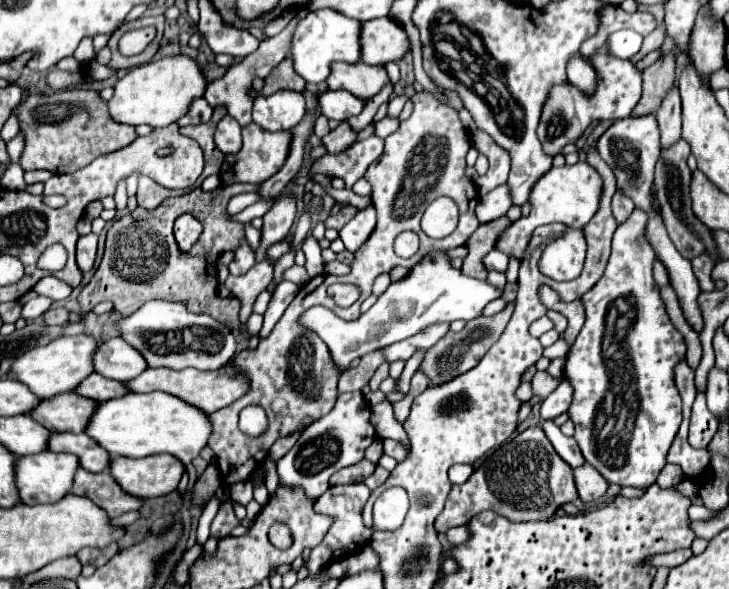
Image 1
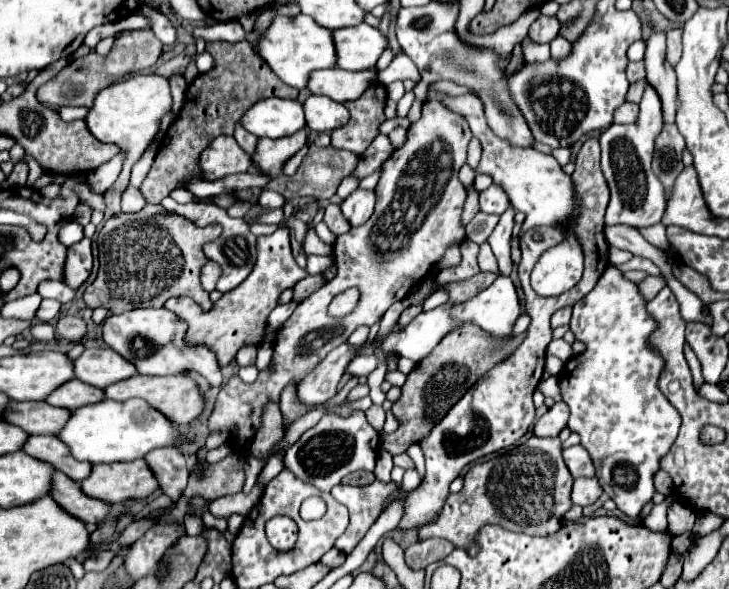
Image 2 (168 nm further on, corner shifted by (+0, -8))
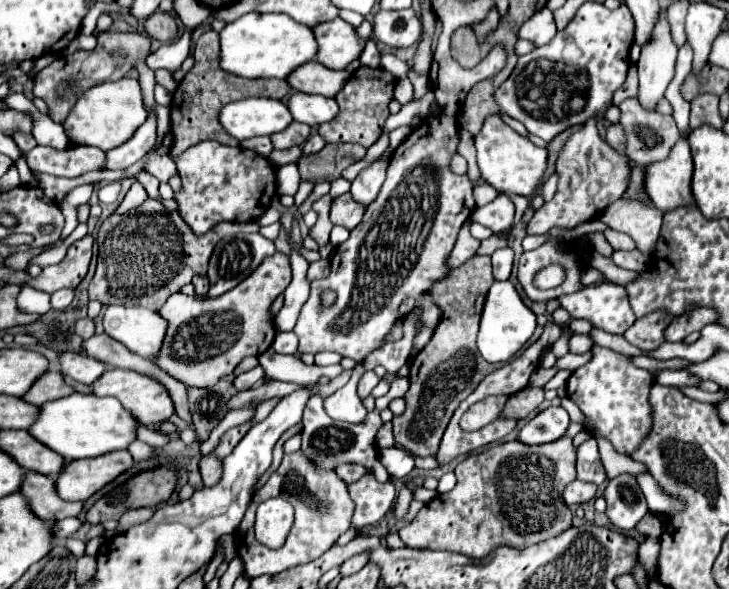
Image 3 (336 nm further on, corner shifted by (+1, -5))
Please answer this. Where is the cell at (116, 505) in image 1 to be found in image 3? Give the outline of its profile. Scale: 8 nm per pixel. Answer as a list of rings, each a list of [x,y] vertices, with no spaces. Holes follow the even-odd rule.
[[[28,472],[20,492],[28,498],[28,502],[32,502],[32,510],[36,510],[36,514],[44,520],[58,522],[68,516],[78,516],[84,508],[82,502],[62,500],[56,492],[56,480],[46,474]]]

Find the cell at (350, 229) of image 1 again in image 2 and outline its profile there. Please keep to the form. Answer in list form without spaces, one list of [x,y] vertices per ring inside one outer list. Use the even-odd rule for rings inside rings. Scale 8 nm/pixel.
[[[355,189],[341,203],[343,215],[353,227],[363,225],[373,215],[373,207],[375,207],[375,191],[365,191],[365,189]]]

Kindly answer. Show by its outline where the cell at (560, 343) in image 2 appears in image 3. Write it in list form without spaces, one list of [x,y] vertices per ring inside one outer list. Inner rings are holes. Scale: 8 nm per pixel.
[[[572,334],[568,338],[568,348],[574,354],[578,354],[578,352],[584,354],[584,352],[588,352],[592,348],[592,340],[588,338],[588,334]]]

